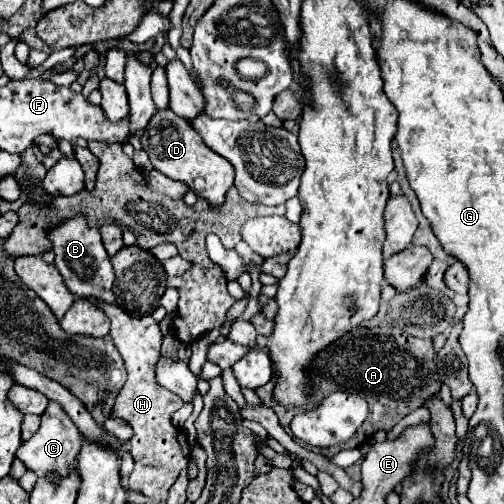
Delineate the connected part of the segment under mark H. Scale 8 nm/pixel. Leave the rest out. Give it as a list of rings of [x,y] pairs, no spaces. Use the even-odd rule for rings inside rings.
[[[89,298],[93,304],[97,304],[99,310],[107,314],[111,320],[111,340],[115,342],[119,354],[125,360],[127,368],[127,382],[119,390],[115,406],[111,410],[111,418],[121,418],[133,428],[131,454],[135,458],[135,464],[147,470],[135,470],[133,486],[135,490],[141,490],[143,494],[151,496],[153,500],[165,500],[171,484],[177,480],[179,472],[187,468],[189,460],[189,446],[185,444],[185,436],[179,432],[179,428],[173,426],[171,416],[175,410],[183,406],[183,400],[175,396],[173,392],[167,392],[163,386],[155,380],[155,362],[159,356],[159,348],[163,342],[163,334],[159,330],[159,324],[153,316],[141,316],[133,318],[125,314],[117,304],[107,304],[103,300]]]

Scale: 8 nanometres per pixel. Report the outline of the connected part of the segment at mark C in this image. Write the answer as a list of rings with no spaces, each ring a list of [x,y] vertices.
[[[49,402],[47,410],[41,416],[41,426],[35,432],[35,436],[31,436],[29,442],[25,442],[19,450],[17,450],[17,458],[29,468],[33,470],[37,476],[45,476],[47,472],[59,472],[59,474],[67,474],[67,468],[73,464],[73,460],[79,454],[79,448],[83,446],[83,436],[77,430],[77,426],[73,424],[73,420],[65,414],[65,410],[61,408],[61,404],[57,402]]]

